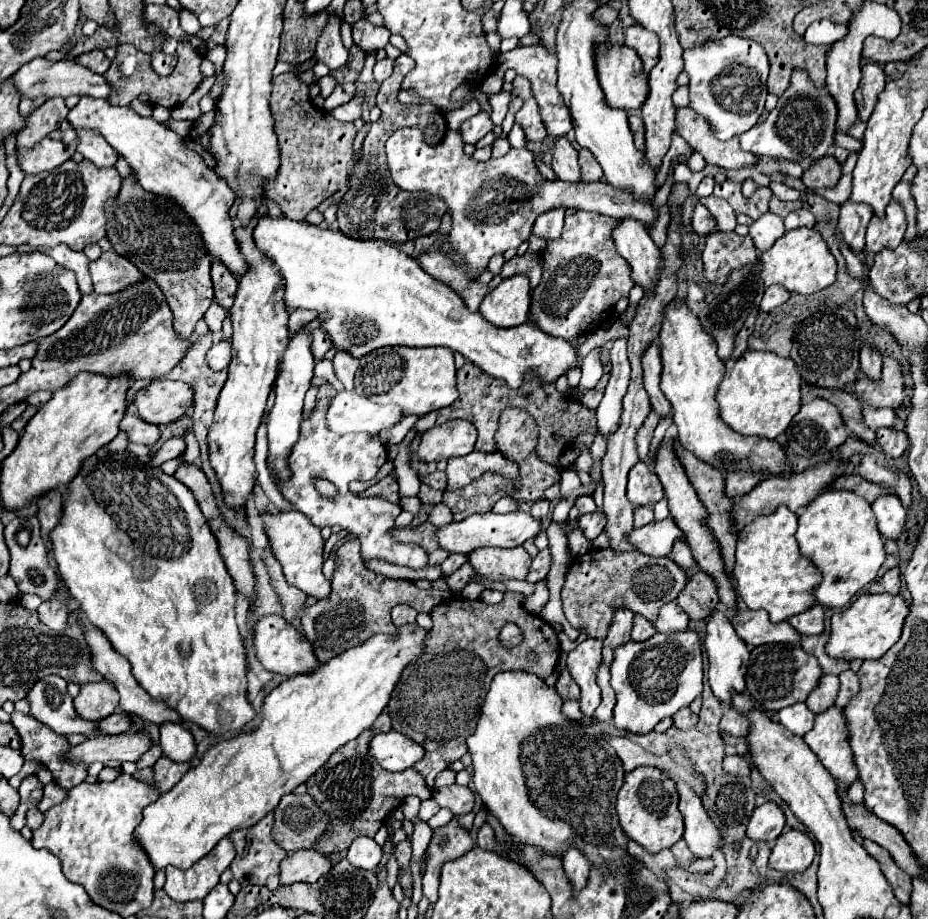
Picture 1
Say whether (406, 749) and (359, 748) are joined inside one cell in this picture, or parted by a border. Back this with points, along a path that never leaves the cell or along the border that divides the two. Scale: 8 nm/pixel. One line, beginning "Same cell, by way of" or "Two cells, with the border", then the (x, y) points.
Two cells, with the border (392, 730), (386, 733), (379, 733), (371, 739), (370, 750), (373, 757), (387, 771), (401, 772), (405, 771), (405, 769), (413, 768)

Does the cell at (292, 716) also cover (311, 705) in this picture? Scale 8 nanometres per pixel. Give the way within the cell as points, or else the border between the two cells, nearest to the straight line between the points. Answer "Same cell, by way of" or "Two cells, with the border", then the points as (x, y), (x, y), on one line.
Same cell, by way of (306, 719)

